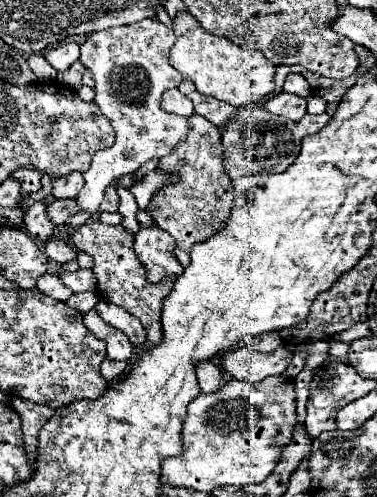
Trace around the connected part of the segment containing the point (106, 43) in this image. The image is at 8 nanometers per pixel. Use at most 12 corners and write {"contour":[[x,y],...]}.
{"contour":[[155,18],[93,32],[79,60],[117,138],[93,156],[81,210],[185,140],[161,108],[179,84]]}

